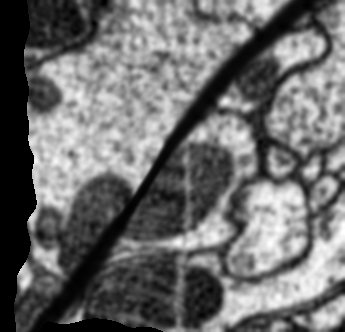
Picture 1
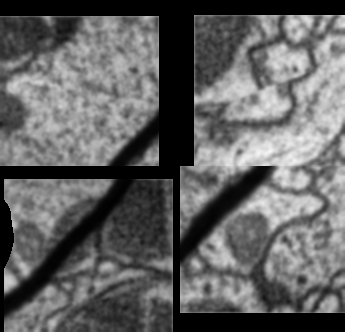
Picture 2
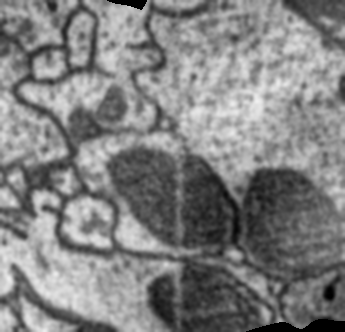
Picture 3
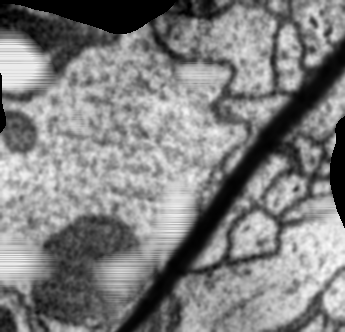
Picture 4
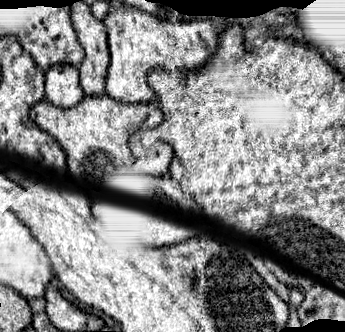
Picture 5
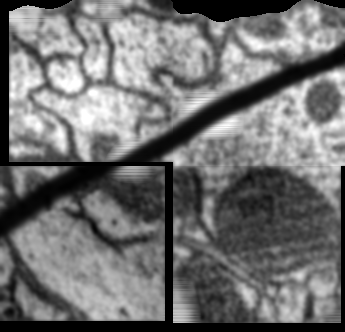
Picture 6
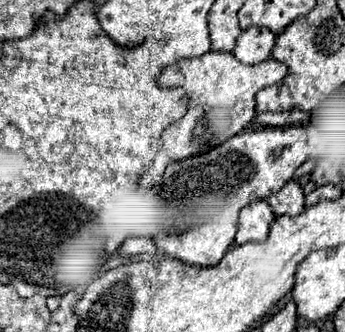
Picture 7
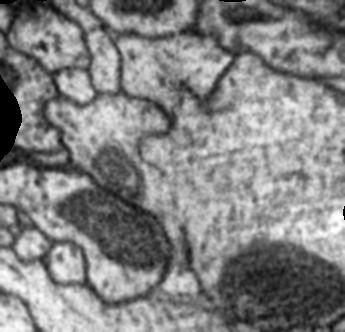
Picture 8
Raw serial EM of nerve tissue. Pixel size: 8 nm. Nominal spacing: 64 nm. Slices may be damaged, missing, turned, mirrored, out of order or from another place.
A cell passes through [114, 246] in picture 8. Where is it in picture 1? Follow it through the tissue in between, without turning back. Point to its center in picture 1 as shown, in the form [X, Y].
[182, 203]

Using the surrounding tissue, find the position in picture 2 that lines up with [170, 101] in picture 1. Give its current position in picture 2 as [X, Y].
[138, 117]

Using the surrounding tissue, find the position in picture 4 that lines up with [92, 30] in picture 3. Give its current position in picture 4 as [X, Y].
[274, 48]

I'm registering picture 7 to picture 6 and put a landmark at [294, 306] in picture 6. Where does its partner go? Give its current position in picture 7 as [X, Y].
[28, 315]

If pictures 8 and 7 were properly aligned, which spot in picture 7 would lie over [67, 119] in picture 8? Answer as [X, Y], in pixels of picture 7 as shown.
[258, 80]

